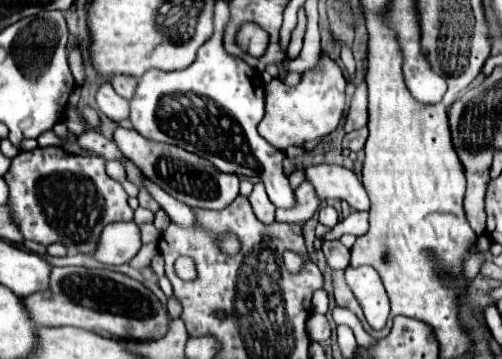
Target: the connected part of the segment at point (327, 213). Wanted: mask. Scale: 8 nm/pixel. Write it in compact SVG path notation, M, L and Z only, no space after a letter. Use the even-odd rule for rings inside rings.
M322 206L320 208L320 212L318 212L318 220L320 220L320 224L324 224L324 226L328 226L328 228L332 228L332 226L336 226L336 222L338 222L338 212L332 208L332 206Z

